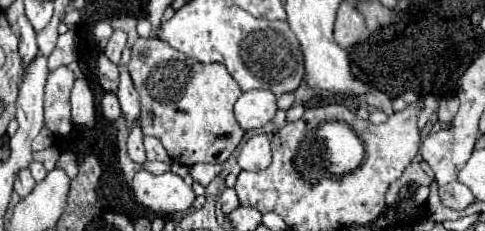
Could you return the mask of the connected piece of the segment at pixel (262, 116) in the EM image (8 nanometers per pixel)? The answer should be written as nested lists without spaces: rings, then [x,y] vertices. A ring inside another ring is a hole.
[[[270,90],[244,92],[234,104],[234,114],[244,130],[256,130],[266,126],[278,110],[276,96]]]

